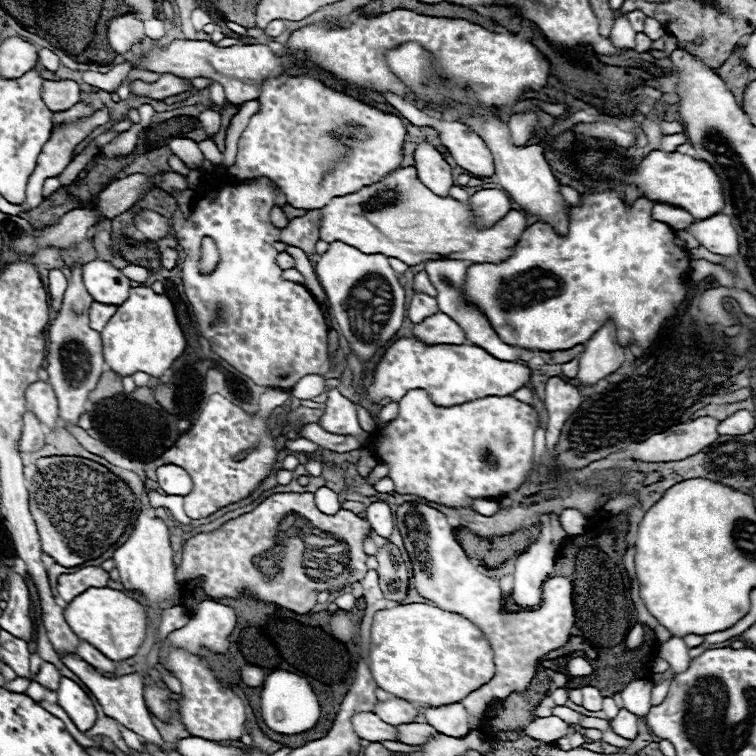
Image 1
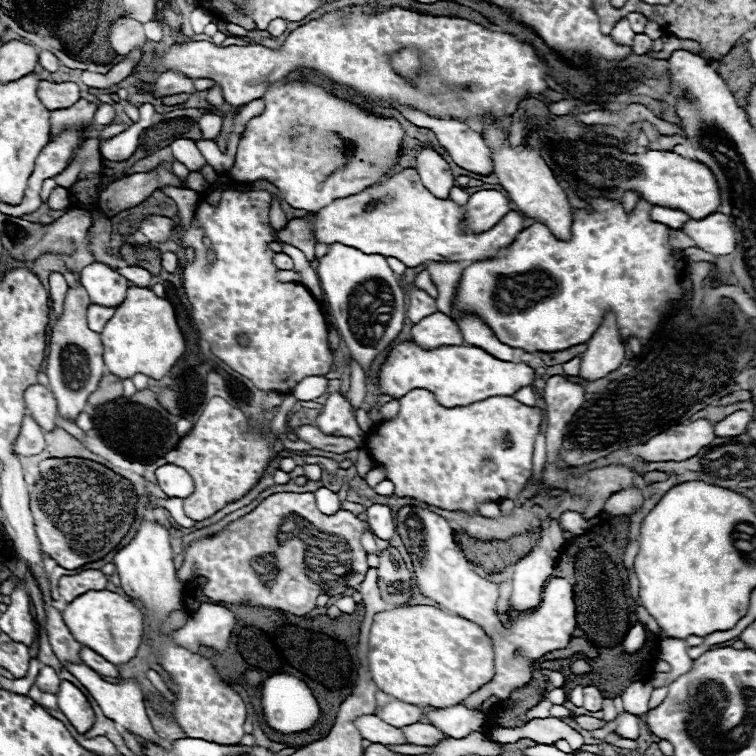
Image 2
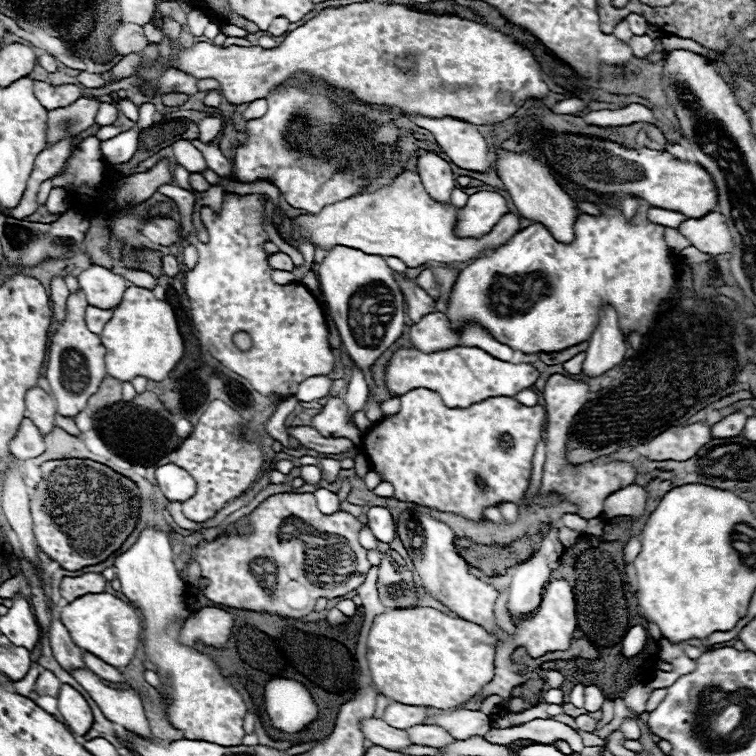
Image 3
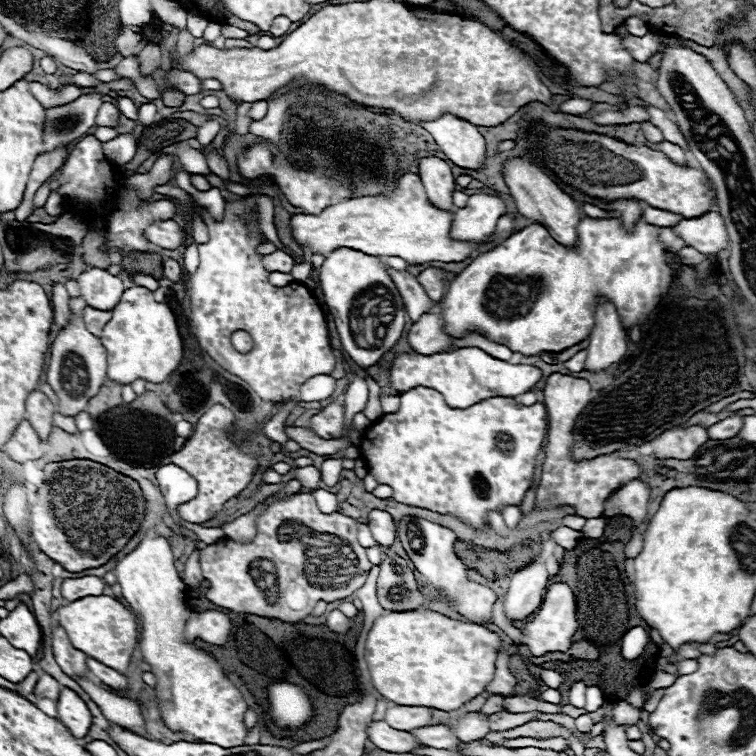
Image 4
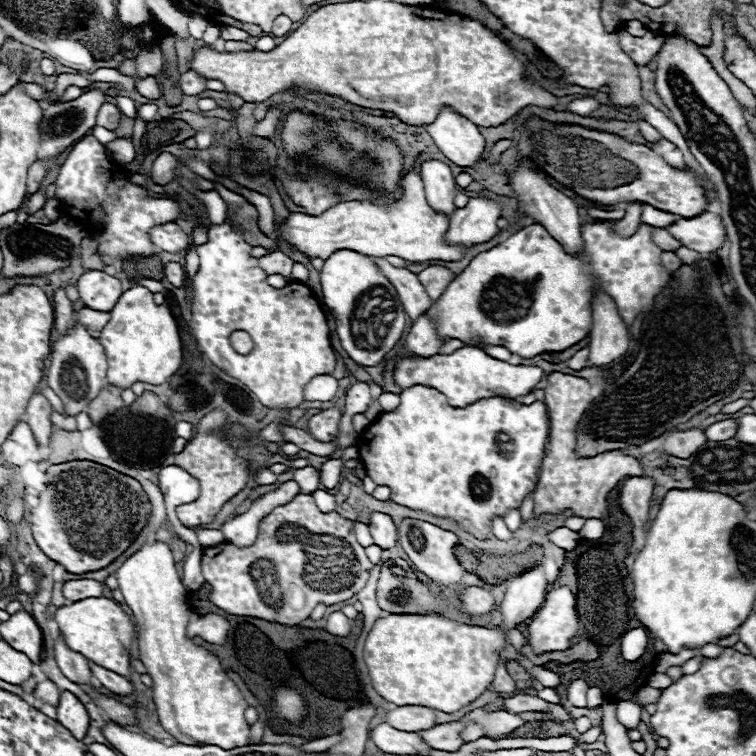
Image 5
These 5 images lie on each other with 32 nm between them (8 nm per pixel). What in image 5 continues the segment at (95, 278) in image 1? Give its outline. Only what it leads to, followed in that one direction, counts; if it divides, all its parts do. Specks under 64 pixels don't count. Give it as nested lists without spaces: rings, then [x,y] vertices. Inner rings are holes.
[[[86,270],[78,278],[78,292],[80,300],[94,310],[110,312],[114,304],[118,302],[118,296],[122,296],[122,282],[102,270]]]

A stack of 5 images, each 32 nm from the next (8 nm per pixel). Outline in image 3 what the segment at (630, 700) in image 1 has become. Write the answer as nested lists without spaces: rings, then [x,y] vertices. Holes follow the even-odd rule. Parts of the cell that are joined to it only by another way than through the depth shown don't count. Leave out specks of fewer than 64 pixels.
[[[632,684],[624,694],[624,704],[632,712],[642,714],[642,712],[646,712],[646,702],[650,698],[650,692],[652,692],[652,688],[646,684]]]

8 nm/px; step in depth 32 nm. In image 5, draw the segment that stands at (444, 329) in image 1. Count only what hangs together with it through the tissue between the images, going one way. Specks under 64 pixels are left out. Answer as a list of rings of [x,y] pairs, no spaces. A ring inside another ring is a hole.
[[[420,316],[412,324],[412,328],[410,328],[408,336],[406,336],[406,346],[408,346],[410,354],[424,356],[424,358],[438,354],[438,350],[440,350],[440,346],[444,342],[446,340],[438,336],[436,324],[428,316]]]

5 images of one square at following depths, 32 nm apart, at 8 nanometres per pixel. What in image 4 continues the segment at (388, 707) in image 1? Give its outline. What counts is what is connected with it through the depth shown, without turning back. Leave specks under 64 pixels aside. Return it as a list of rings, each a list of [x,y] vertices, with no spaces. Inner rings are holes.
[[[394,704],[386,710],[384,716],[386,724],[390,724],[396,730],[414,730],[418,726],[430,726],[432,724],[432,712],[426,706],[402,706]]]

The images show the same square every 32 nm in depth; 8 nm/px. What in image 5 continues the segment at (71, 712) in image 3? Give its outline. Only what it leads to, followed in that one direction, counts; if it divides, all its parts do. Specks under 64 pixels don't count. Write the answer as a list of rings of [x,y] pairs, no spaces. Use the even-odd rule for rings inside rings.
[[[64,690],[60,694],[60,702],[58,702],[58,718],[56,718],[64,728],[68,728],[72,732],[74,738],[82,740],[86,736],[86,730],[90,726],[90,716],[88,710],[84,708],[84,704],[68,690]]]

